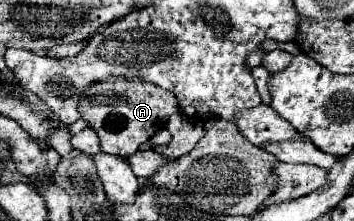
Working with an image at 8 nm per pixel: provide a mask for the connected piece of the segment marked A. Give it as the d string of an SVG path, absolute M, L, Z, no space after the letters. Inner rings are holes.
M103 80L97 82L89 88L85 88L85 98L81 100L81 118L89 122L89 126L99 134L101 138L101 150L109 154L119 154L119 156L131 156L137 152L137 148L147 142L153 134L157 134L169 120L171 114L179 110L177 98L171 92L165 92L163 88L157 88L149 82L143 80Z

